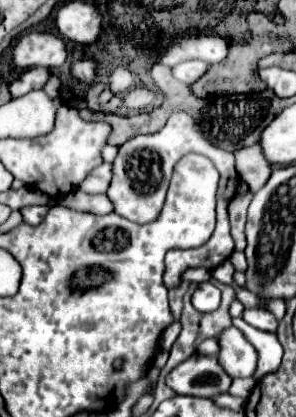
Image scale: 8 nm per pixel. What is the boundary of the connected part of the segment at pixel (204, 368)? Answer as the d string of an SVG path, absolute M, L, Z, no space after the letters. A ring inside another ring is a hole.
M193 353L167 375L165 383L179 395L215 397L227 393L233 379L219 365L217 357Z

